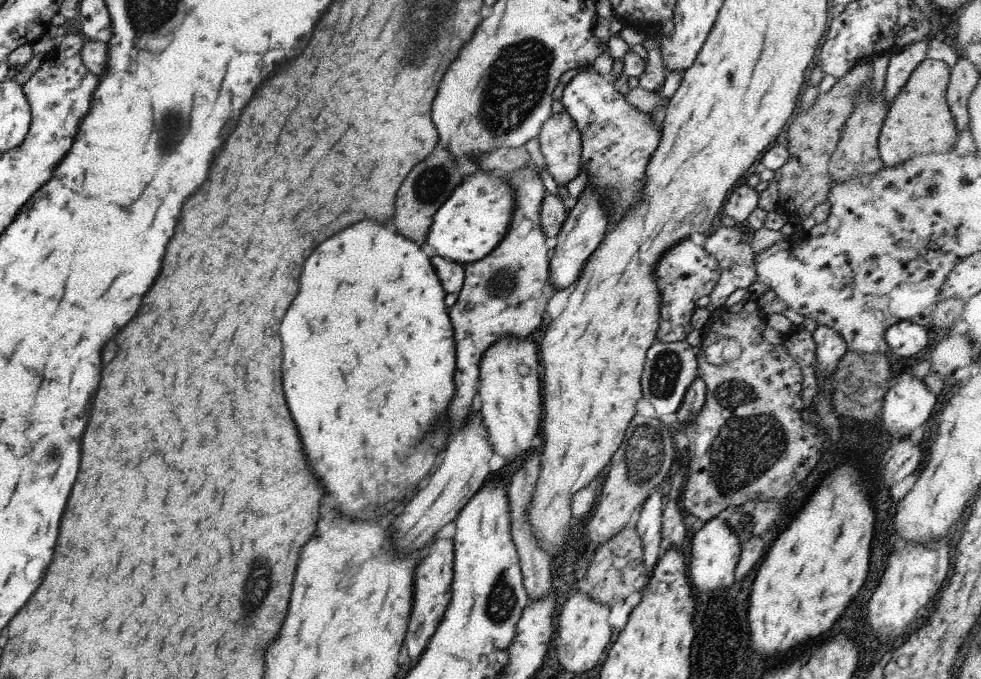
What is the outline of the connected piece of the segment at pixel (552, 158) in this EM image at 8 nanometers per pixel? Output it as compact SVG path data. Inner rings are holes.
M563 108L560 112L551 113L540 126L538 134L540 152L545 160L545 169L556 184L564 186L577 176L580 164L580 136L569 113Z

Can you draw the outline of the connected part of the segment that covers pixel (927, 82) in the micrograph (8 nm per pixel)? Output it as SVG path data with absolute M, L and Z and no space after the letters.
M925 57L896 92L878 132L878 155L885 167L892 167L915 155L944 153L954 148L959 132L946 103L949 71L943 61Z

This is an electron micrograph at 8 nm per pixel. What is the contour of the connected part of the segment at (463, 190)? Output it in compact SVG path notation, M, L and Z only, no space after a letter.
M483 169L466 170L461 182L453 189L447 200L440 204L432 216L432 223L424 242L431 246L437 255L448 258L462 266L488 255L507 232L514 208L514 190L504 178L503 175L491 174Z

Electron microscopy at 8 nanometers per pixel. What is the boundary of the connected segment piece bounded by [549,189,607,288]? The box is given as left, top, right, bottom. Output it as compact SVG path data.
M590 189L583 191L576 202L568 206L566 219L561 225L560 231L556 234L556 244L551 254L549 274L553 280L553 286L565 288L571 282L577 280L577 274L587 260L587 256L597 248L597 244L603 240L605 228L607 228L607 216L605 207L600 204L600 199Z

